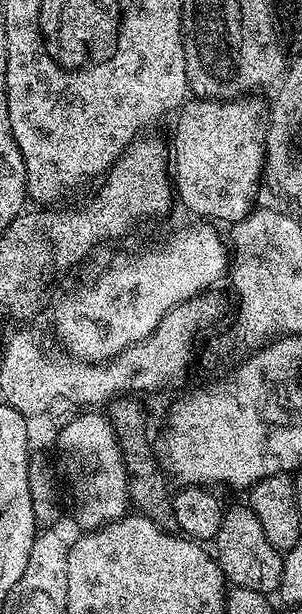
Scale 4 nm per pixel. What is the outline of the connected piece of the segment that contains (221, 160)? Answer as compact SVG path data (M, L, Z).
M191 97L179 108L175 119L175 136L169 139L169 163L173 168L173 191L195 215L207 221L220 219L224 225L241 221L256 210L255 198L259 195L259 183L264 182L265 137L269 107L259 97L237 99L200 99Z

